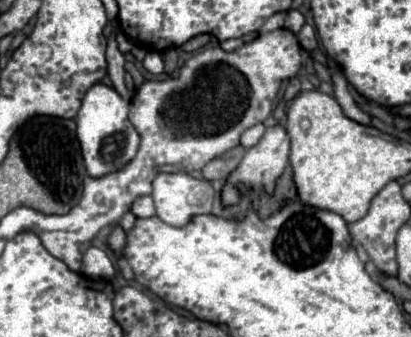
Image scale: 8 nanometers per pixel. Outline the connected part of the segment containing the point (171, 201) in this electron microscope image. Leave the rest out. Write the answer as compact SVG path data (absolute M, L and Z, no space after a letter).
M158 173L152 185L154 185L152 199L154 199L156 215L172 227L184 227L192 221L192 217L212 213L212 203L214 203L216 191L212 189L210 181L206 181L206 179L194 179L188 173Z

